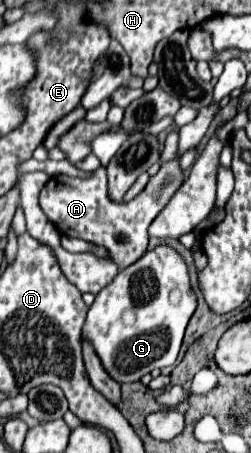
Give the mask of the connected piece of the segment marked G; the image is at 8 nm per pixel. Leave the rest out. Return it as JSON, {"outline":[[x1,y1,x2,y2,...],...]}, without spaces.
{"outline":[[156,246,132,266,120,270,118,276,96,294,82,328,82,336,94,344,104,368,108,374,112,374,112,378,116,378,116,382,138,382,144,374,150,374,156,368,172,366,176,362,184,330,196,306,198,296,190,286,190,274,184,258,170,246]]}

